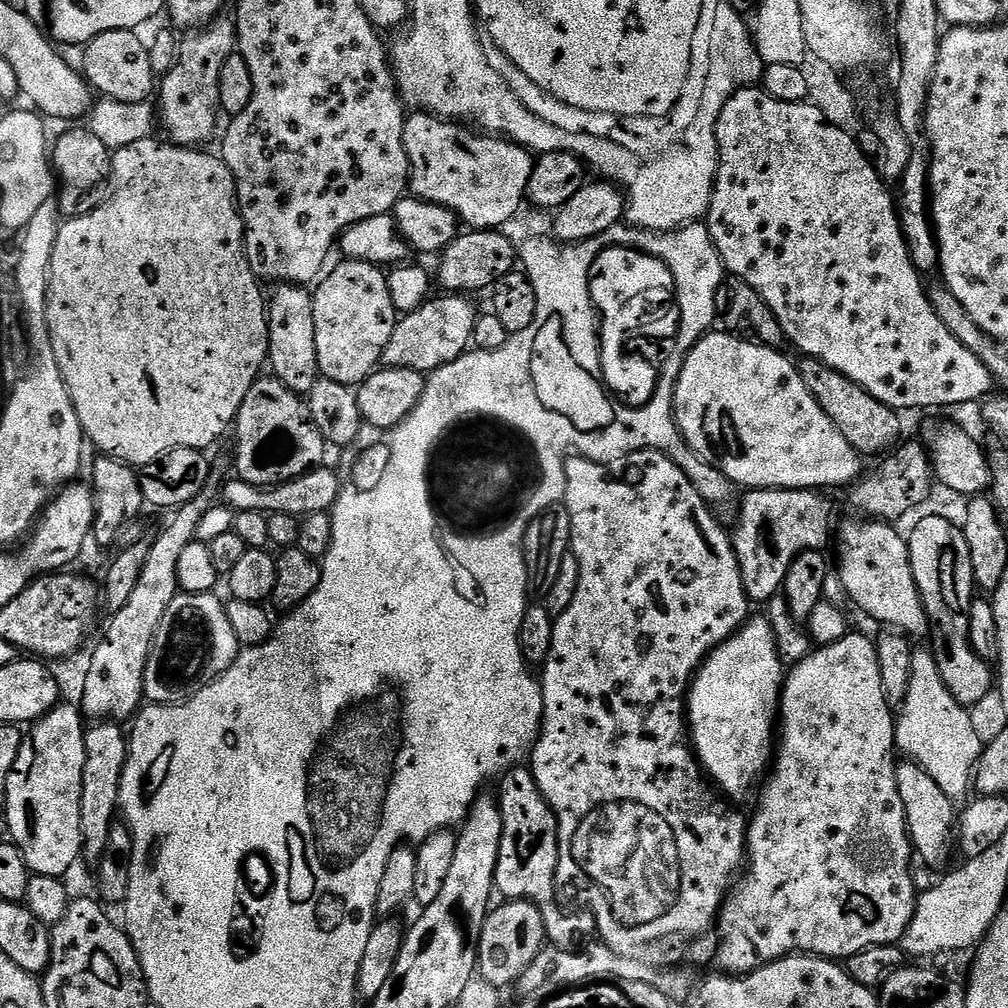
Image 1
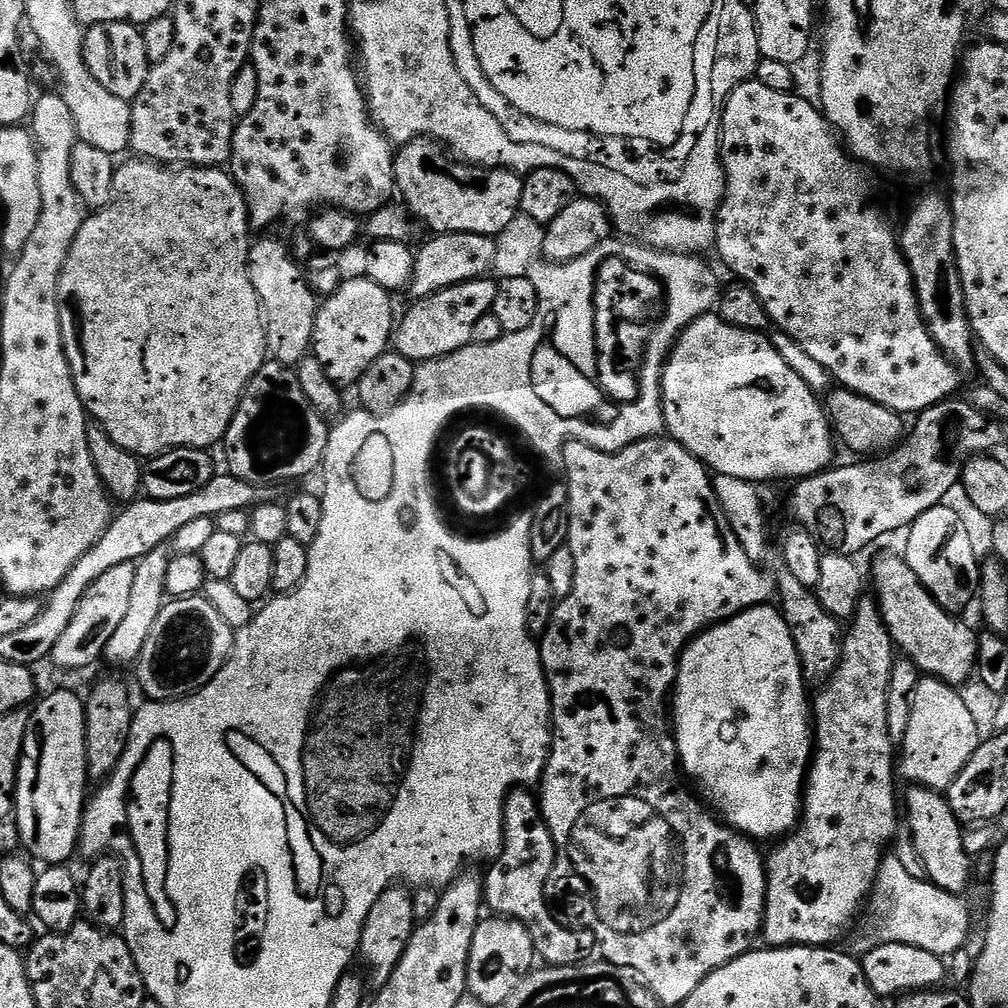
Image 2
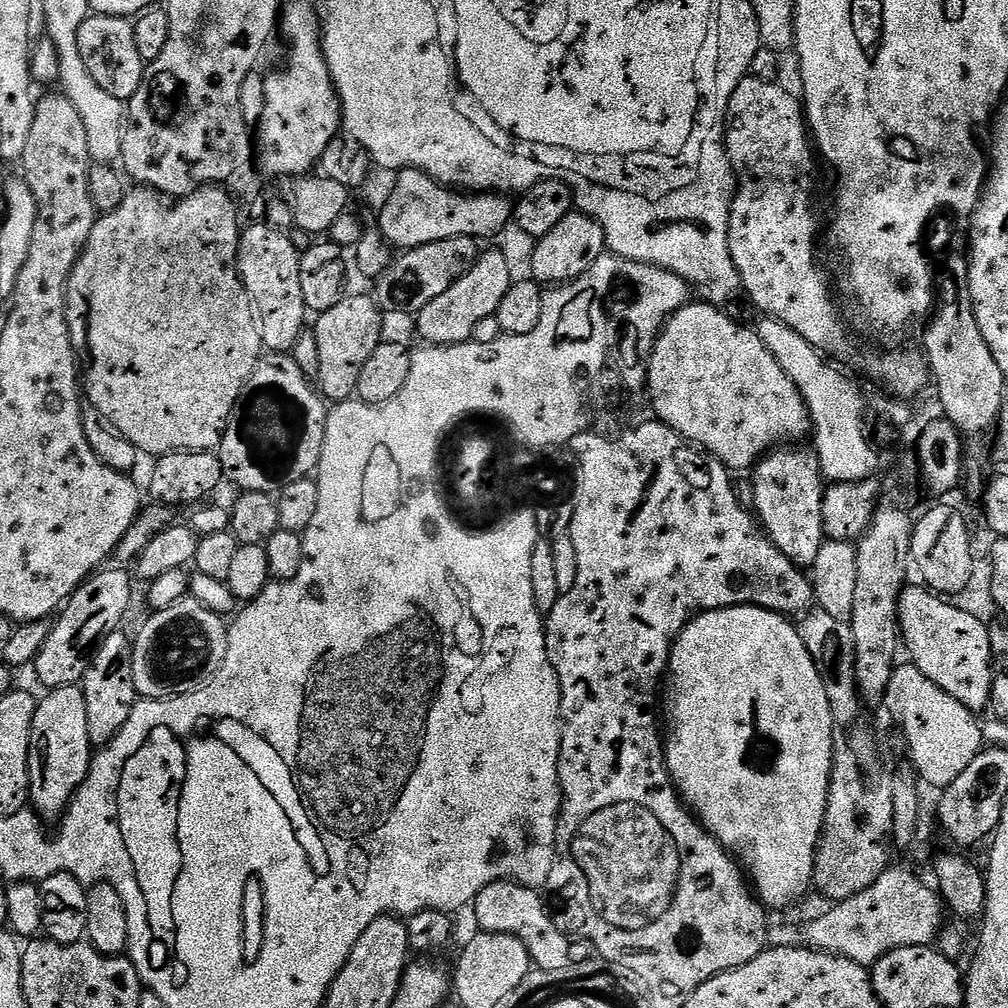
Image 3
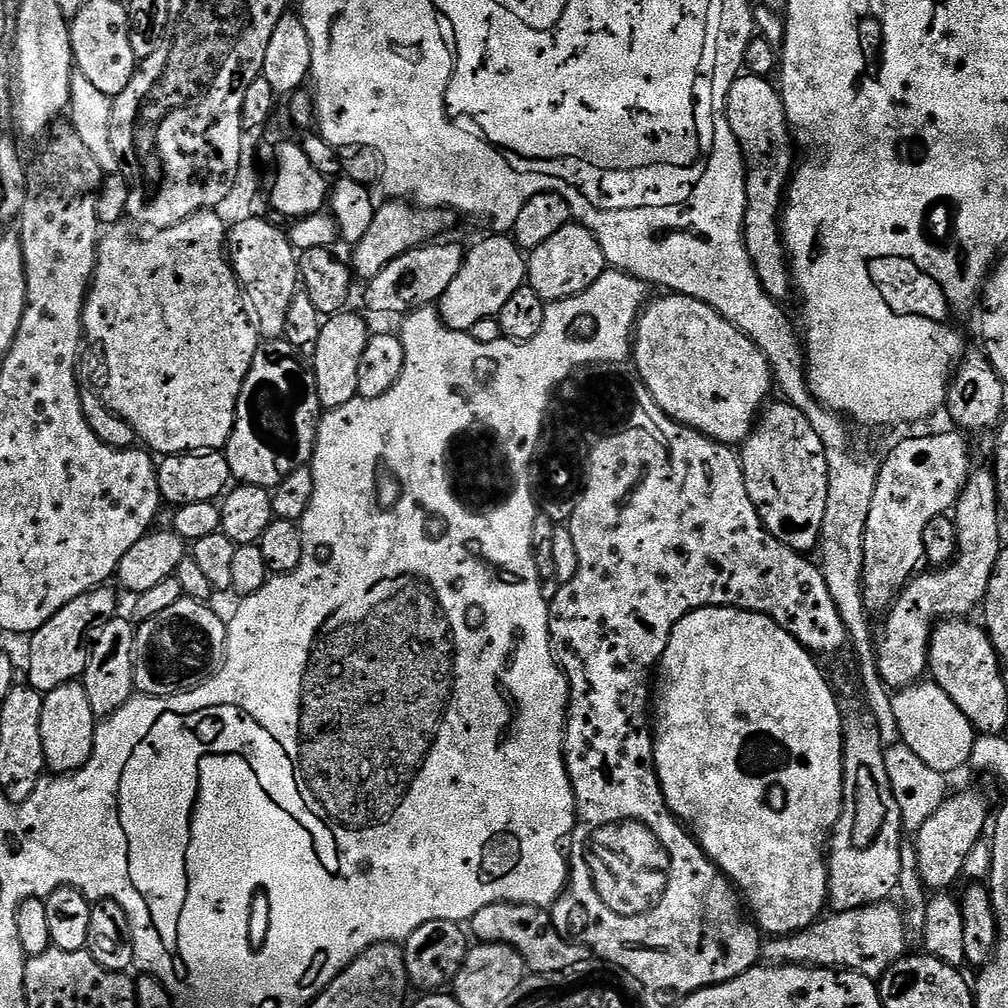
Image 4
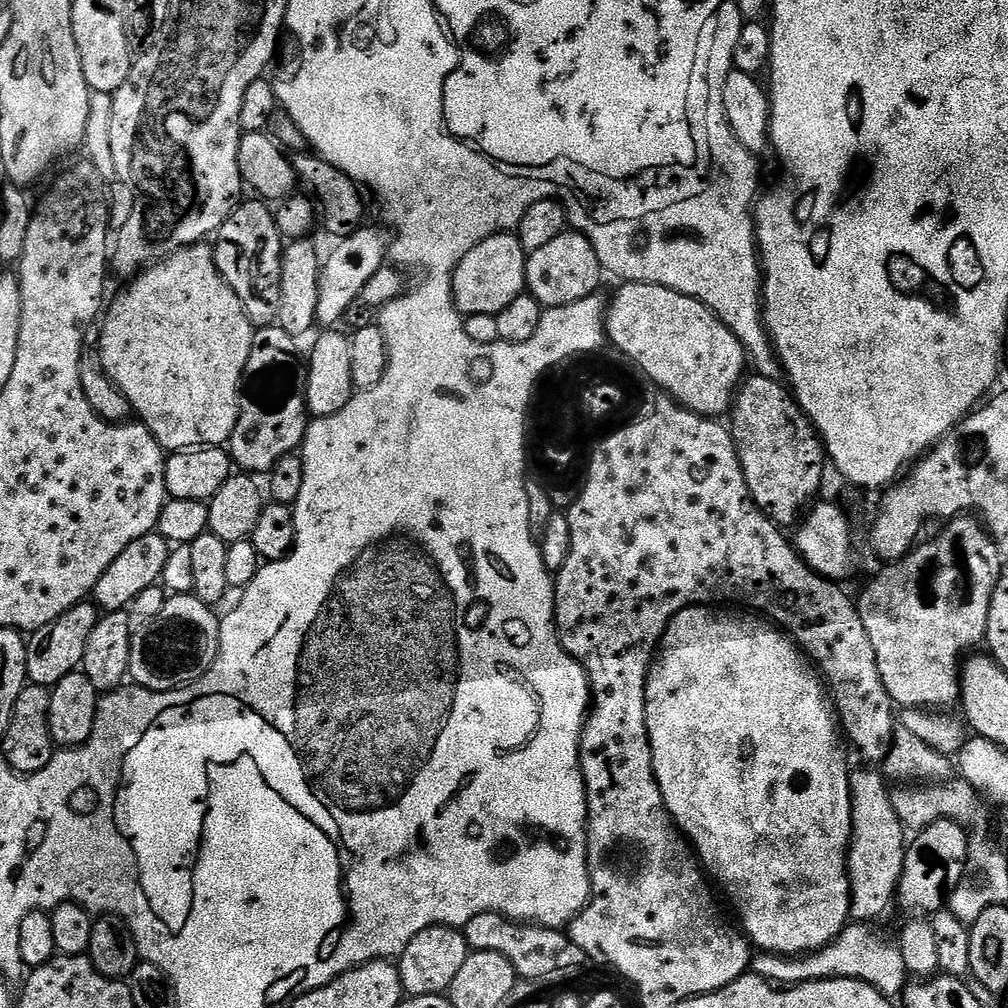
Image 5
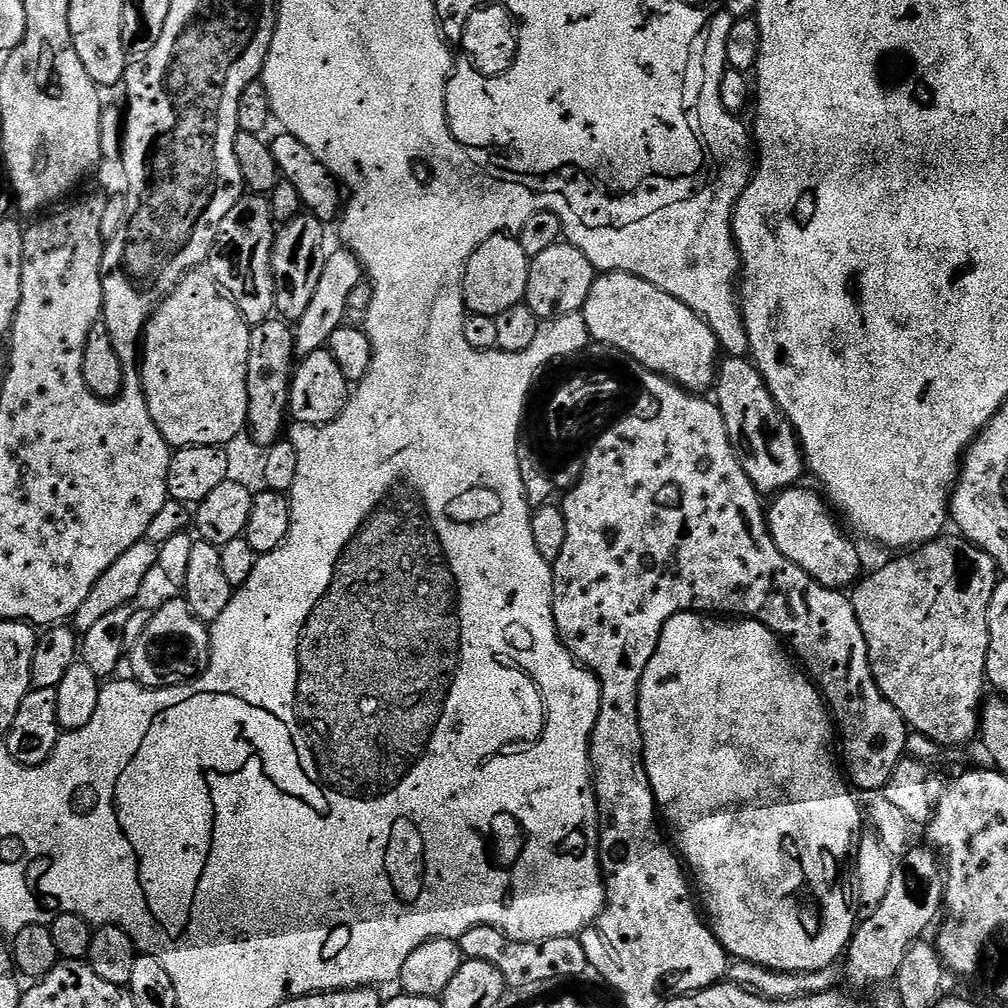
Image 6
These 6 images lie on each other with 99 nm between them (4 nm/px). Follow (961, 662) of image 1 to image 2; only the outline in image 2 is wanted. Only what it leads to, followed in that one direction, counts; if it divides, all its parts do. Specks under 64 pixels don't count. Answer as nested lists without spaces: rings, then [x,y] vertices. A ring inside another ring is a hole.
[[[945,506],[931,508],[912,523],[912,527],[907,529],[907,536],[908,541],[904,544],[902,555],[908,562],[908,568],[914,570],[914,574],[918,574],[922,586],[945,610],[953,614],[963,613],[964,608],[977,595],[980,587],[981,561],[976,558],[973,547],[970,546],[970,537],[966,534],[966,526],[962,524],[961,519]]]

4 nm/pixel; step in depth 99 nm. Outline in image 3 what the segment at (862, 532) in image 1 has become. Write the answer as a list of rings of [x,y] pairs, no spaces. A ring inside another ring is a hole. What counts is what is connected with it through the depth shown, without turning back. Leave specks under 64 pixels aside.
[[[905,587],[900,595],[900,634],[903,647],[908,647],[911,663],[934,686],[946,690],[950,698],[958,698],[962,706],[980,714],[991,702],[994,657],[990,646],[988,625],[960,610],[956,603],[948,604],[943,595],[927,587]]]

